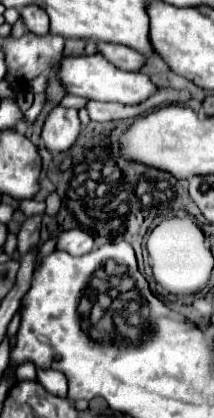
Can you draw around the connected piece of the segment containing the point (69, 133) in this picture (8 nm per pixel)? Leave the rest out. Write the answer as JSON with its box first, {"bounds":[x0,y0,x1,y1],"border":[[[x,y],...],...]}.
{"bounds":[42,106,80,152],"border":[[[54,106],[42,126],[42,140],[50,152],[66,152],[80,134],[80,120],[76,108]]]}

